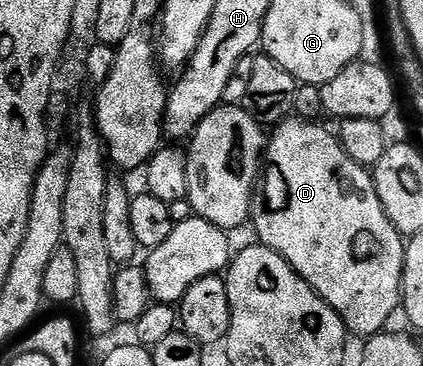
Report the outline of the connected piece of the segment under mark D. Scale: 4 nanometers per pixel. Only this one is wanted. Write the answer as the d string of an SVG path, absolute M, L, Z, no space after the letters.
M288 118L278 125L270 133L267 147L265 149L265 175L261 180L261 196L263 192L263 209L256 211L253 216L253 225L258 243L264 244L287 259L299 274L304 276L309 282L309 286L314 288L317 295L326 302L328 306L343 319L344 324L352 333L360 332L363 338L370 338L386 329L391 320L391 315L401 308L401 297L403 295L403 263L407 261L407 250L405 247L405 237L397 229L395 224L385 214L385 206L377 194L375 177L364 165L358 164L339 142L338 135L326 132L323 128L318 128L318 123L310 120L298 118Z

